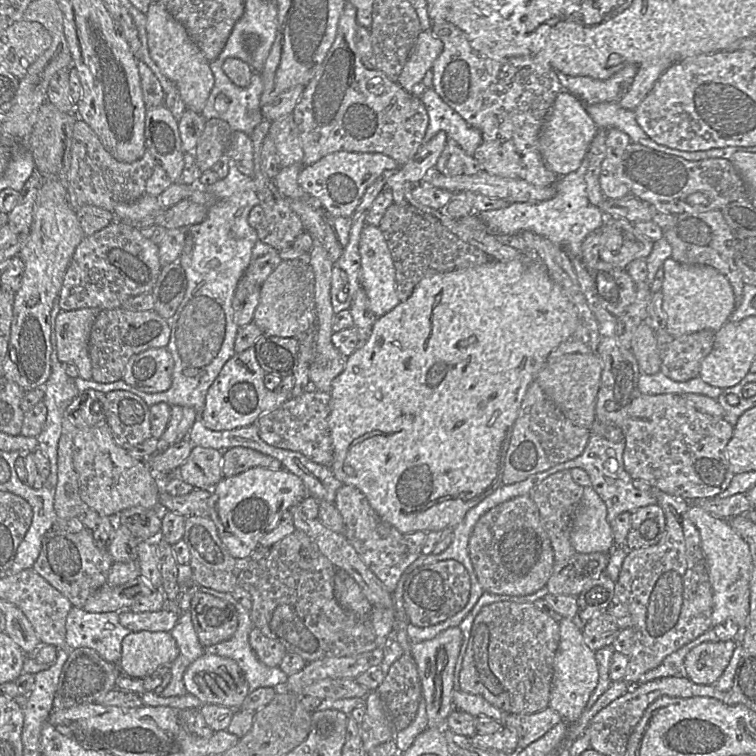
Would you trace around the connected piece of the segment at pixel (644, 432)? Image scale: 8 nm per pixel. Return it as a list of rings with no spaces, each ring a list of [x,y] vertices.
[[[572,258],[572,264],[581,291],[599,325],[599,345],[596,353],[603,362],[603,371],[596,401],[596,418],[612,422],[621,428],[626,443],[623,452],[625,470],[633,480],[644,480],[651,487],[673,496],[682,497],[687,501],[709,499],[722,493],[735,476],[725,457],[725,447],[733,435],[734,427],[723,418],[696,410],[681,395],[645,395],[639,391],[639,365],[631,349],[623,347],[618,340],[617,318],[600,304],[590,272],[584,267],[581,260]]]

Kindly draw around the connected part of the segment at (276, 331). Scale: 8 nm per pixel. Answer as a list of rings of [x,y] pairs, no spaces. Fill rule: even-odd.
[[[284,260],[261,285],[259,303],[252,322],[263,335],[301,338],[316,323],[313,276],[307,263]]]

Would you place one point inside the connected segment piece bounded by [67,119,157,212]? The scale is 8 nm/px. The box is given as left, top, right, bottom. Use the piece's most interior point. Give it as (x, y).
(95, 177)

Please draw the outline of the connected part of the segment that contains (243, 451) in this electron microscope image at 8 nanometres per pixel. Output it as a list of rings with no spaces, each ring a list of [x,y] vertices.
[[[232,447],[223,451],[221,469],[223,477],[231,477],[253,467],[282,469],[277,459],[246,447]]]

